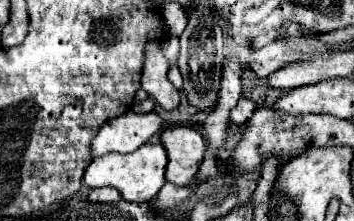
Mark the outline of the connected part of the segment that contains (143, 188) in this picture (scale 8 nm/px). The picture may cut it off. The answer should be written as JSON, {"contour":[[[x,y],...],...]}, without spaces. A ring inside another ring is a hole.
{"contour":[[[146,143],[134,153],[120,155],[120,153],[106,153],[102,157],[94,157],[92,163],[84,171],[84,185],[90,189],[98,187],[114,187],[120,191],[120,195],[130,203],[148,203],[160,187],[164,185],[164,167],[168,163],[168,157],[164,153],[164,147],[160,143]]]}

